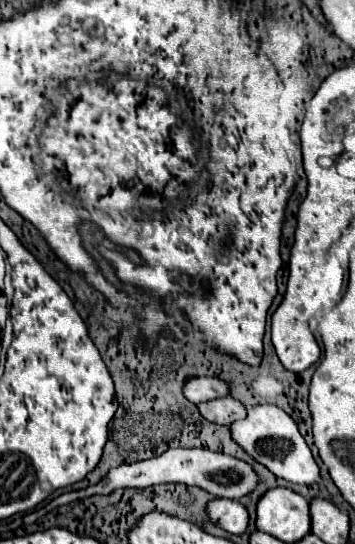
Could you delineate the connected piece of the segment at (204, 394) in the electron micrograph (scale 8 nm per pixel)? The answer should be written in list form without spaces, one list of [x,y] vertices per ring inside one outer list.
[[[196,377],[184,383],[182,393],[186,395],[186,399],[190,399],[190,403],[202,403],[202,401],[210,401],[216,397],[226,397],[230,389],[224,381],[216,377]]]

